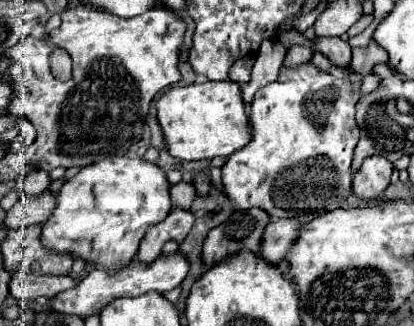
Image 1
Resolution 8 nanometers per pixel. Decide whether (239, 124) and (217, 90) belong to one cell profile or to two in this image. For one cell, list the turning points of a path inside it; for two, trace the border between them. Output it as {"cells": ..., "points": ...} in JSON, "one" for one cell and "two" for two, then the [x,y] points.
{"cells":"one","points":[[234,102]]}

